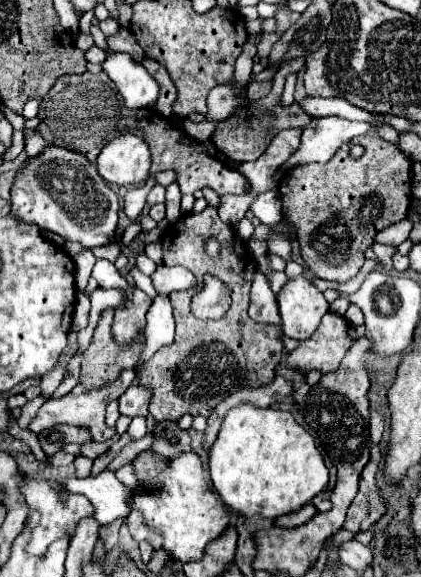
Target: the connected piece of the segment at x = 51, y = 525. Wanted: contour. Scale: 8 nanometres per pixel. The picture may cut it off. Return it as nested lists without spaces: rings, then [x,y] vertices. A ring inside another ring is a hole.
[[[26,475],[24,477],[24,489],[20,489],[20,491],[22,491],[22,497],[24,497],[30,513],[32,511],[40,513],[40,523],[32,529],[32,535],[30,535],[28,545],[26,545],[26,553],[30,553],[30,555],[44,555],[52,541],[62,539],[62,537],[72,537],[76,533],[78,521],[94,515],[94,505],[84,495],[66,493],[66,489],[54,481],[32,479]],[[64,493],[66,493],[66,497],[62,497]]]

